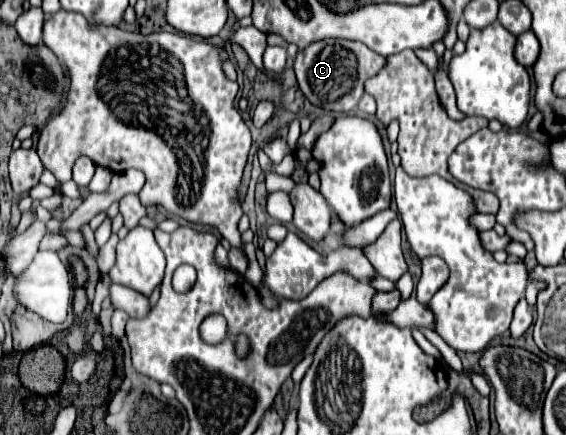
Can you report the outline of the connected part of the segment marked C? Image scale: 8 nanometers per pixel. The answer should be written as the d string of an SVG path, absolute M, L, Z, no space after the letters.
M321 39L301 49L295 57L293 71L303 95L317 107L337 113L349 113L365 95L365 81L385 67L387 59L365 47L365 43L349 39Z

